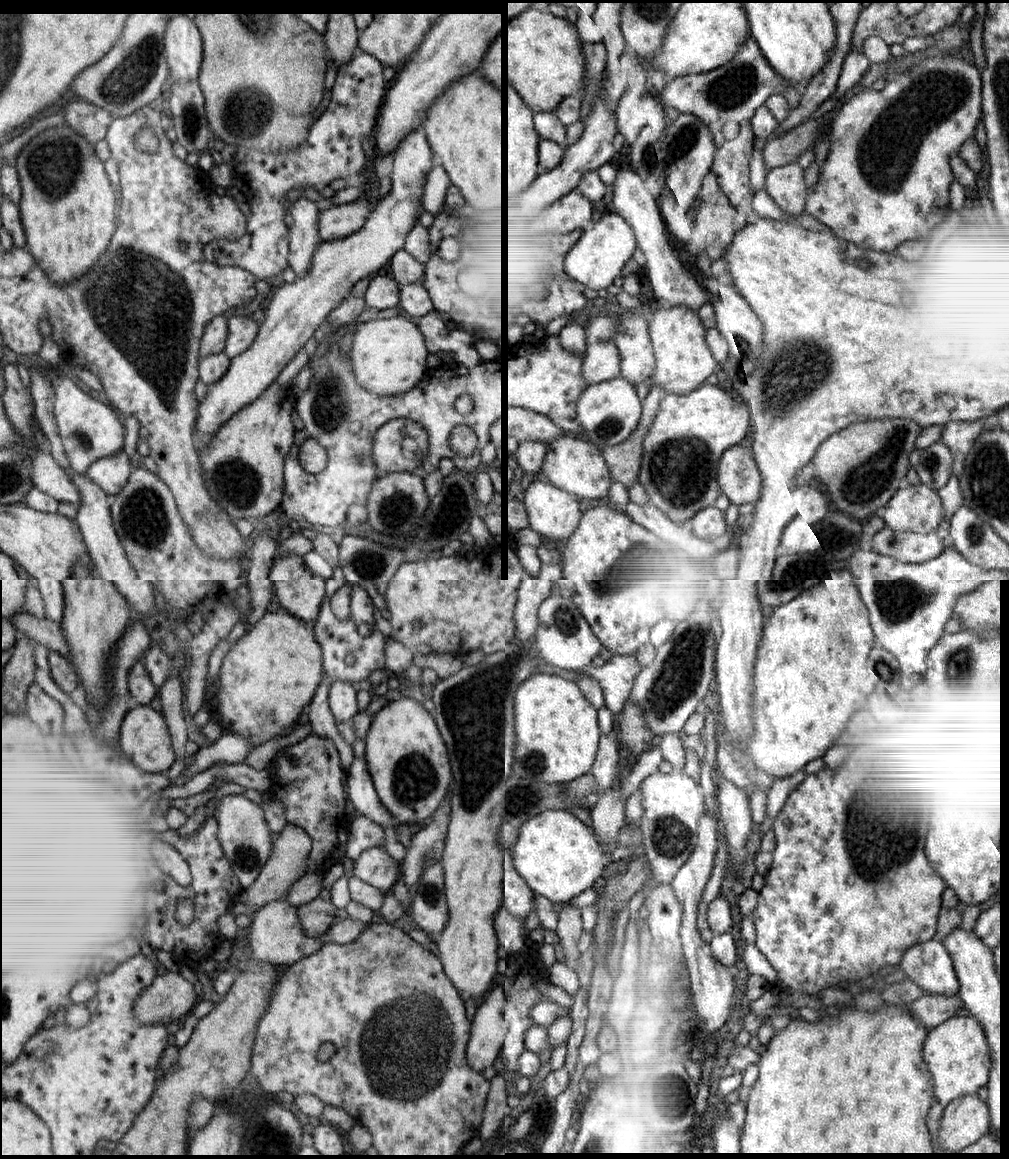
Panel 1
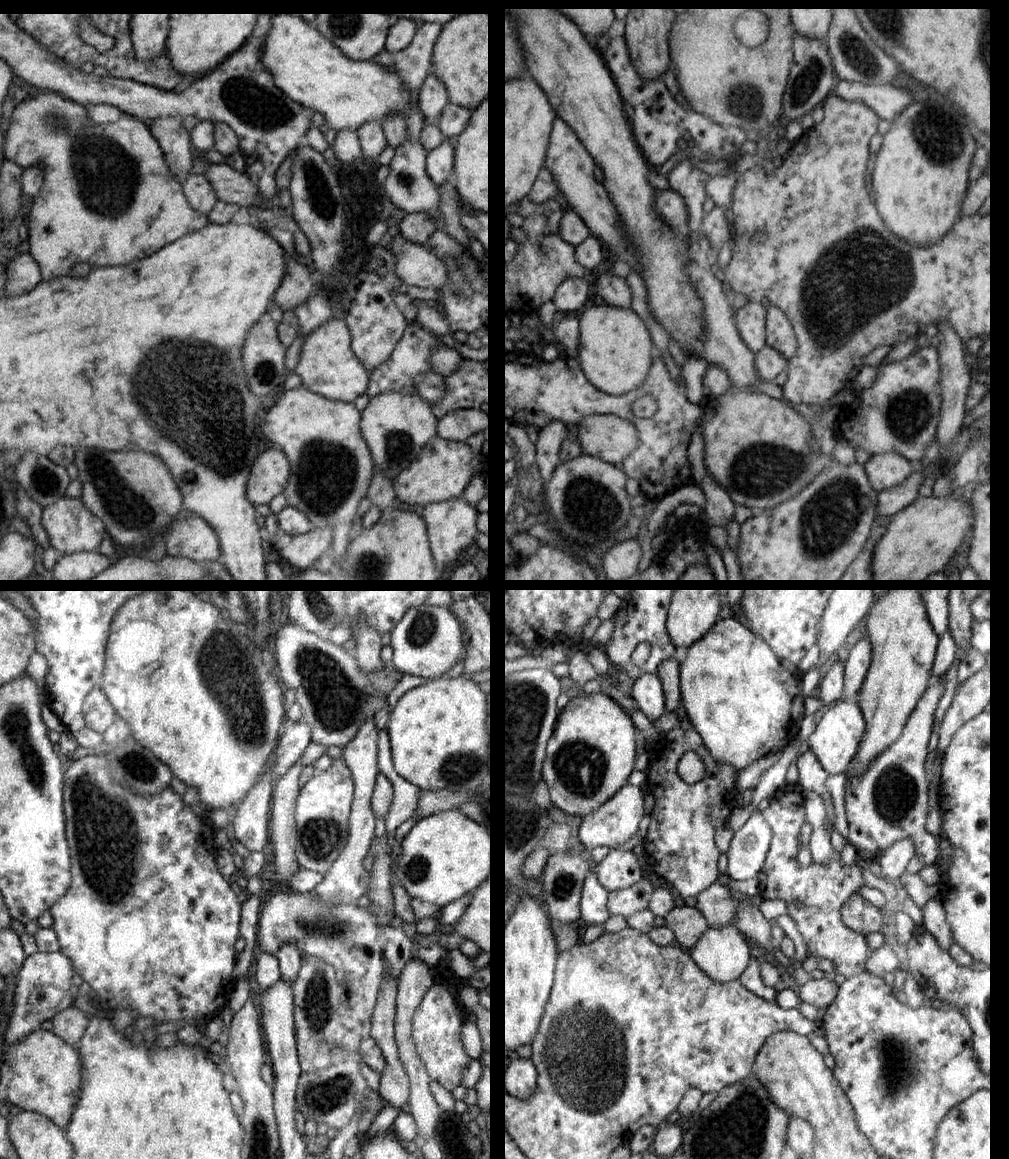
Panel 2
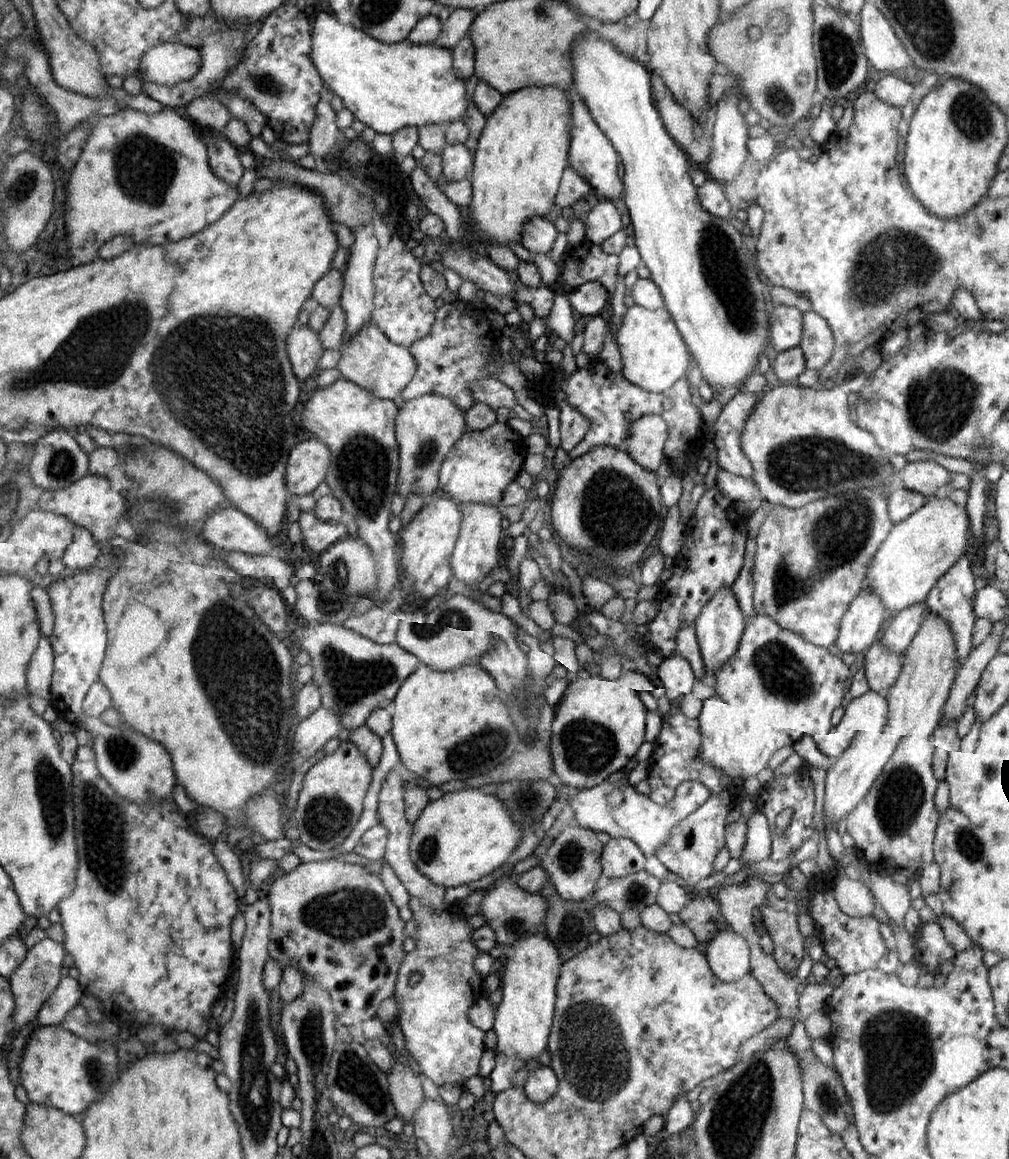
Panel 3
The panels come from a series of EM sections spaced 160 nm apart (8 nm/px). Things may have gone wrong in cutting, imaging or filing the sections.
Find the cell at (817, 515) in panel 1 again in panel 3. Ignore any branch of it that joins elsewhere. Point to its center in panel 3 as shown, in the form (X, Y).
(227, 529)

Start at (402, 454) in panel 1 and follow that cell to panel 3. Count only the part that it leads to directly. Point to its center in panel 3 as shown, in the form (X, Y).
(644, 442)

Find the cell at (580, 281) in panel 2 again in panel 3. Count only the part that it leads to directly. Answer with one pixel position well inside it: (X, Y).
(586, 300)

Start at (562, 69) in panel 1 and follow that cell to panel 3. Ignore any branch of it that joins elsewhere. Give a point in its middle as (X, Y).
(520, 43)

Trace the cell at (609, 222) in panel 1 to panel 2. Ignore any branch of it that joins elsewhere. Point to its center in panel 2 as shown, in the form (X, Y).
(414, 265)

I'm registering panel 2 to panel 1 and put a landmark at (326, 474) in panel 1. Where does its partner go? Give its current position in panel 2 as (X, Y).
(665, 458)

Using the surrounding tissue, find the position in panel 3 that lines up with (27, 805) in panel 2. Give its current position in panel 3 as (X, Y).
(30, 792)

